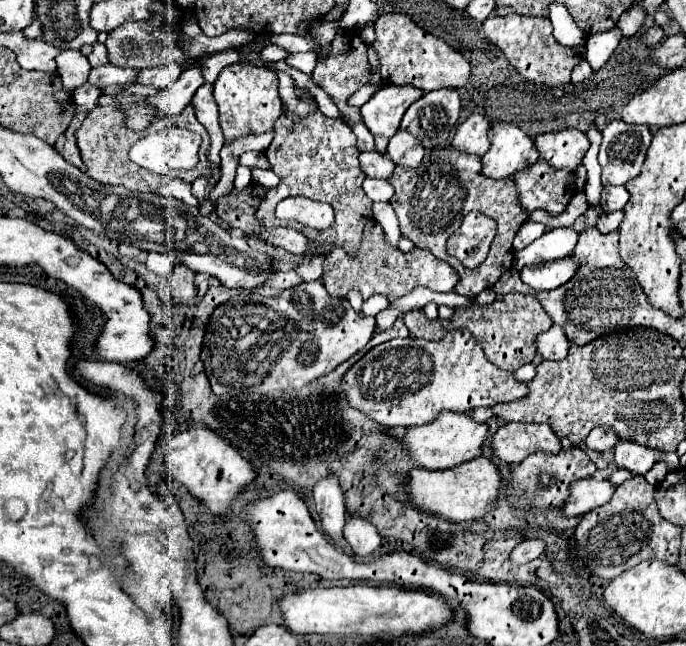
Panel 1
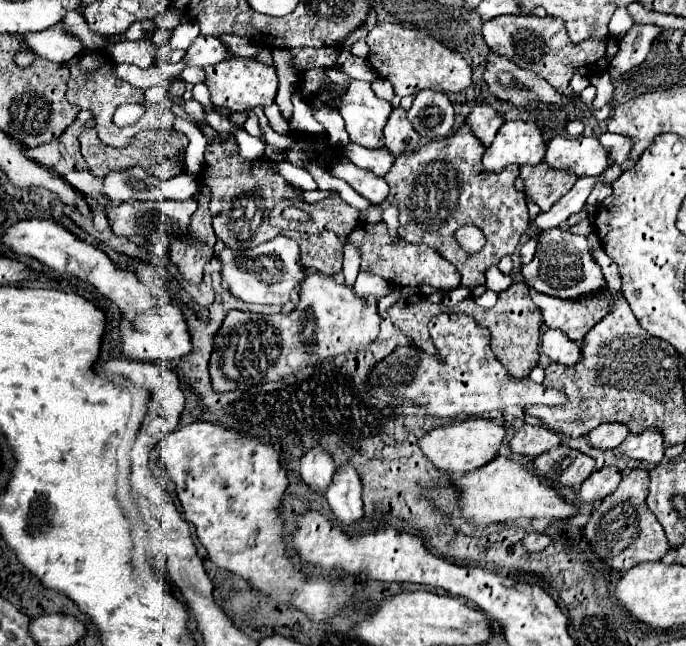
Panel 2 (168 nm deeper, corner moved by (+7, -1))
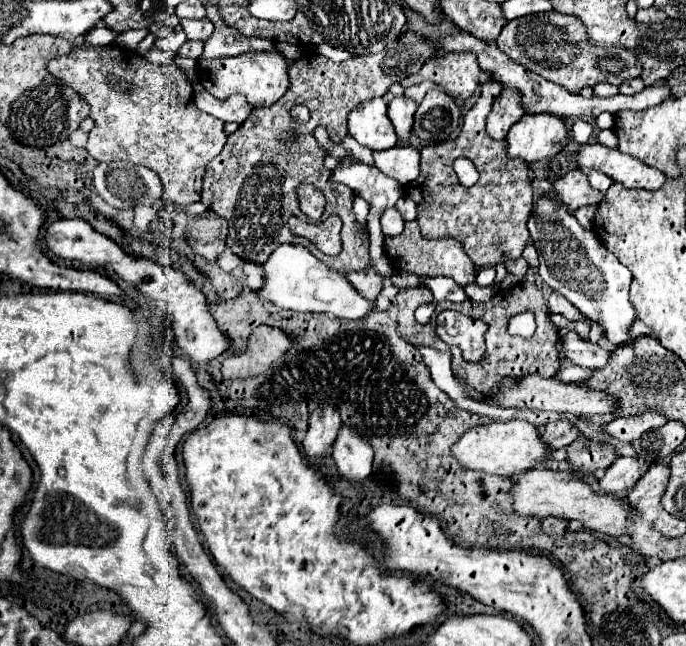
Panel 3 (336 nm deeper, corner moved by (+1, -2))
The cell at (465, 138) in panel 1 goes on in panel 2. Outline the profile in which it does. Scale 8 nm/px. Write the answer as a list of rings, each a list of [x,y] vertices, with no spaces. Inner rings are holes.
[[[474,106],[472,112],[466,118],[466,124],[470,126],[472,134],[482,142],[482,146],[490,146],[498,128],[502,126],[502,116],[492,110],[490,106]]]

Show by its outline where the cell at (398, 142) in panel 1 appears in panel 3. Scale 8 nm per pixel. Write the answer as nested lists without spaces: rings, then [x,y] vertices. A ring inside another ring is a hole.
[[[404,95],[390,97],[390,101],[388,101],[388,117],[390,117],[400,141],[406,141],[410,137],[410,133],[412,133],[416,107],[418,105],[412,99],[404,97]]]

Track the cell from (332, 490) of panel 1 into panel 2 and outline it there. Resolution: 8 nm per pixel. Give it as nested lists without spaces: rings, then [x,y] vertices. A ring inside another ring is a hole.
[[[316,448],[316,450],[308,450],[308,454],[304,454],[302,464],[300,464],[300,476],[302,476],[302,482],[312,492],[324,494],[330,488],[334,474],[336,474],[336,466],[328,452]]]

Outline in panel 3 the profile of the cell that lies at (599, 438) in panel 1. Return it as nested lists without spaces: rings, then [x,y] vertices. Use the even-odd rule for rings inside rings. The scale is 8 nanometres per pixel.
[[[644,411],[638,415],[630,415],[630,417],[618,417],[618,419],[610,421],[604,427],[604,431],[618,441],[630,441],[632,443],[642,433],[646,433],[650,429],[658,429],[666,423],[668,423],[666,415],[662,415],[658,411]]]

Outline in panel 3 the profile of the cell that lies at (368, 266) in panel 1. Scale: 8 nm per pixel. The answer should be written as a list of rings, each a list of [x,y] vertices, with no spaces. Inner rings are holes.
[[[408,221],[400,235],[386,237],[384,253],[396,271],[408,271],[418,277],[452,277],[462,287],[476,279],[476,267],[472,259],[464,253],[462,243],[456,239],[426,239],[420,233],[418,221]]]

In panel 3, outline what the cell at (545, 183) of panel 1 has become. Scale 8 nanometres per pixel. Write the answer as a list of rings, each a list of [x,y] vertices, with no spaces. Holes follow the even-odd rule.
[[[572,169],[566,175],[554,179],[554,189],[558,191],[556,199],[564,203],[570,211],[576,211],[584,205],[598,205],[602,201],[602,193],[592,189],[586,175],[580,169]]]

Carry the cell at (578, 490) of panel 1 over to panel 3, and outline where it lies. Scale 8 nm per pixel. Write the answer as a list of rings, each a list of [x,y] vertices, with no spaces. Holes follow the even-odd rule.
[[[618,457],[614,465],[606,469],[604,477],[600,477],[600,487],[604,493],[628,495],[640,477],[642,469],[636,457]]]

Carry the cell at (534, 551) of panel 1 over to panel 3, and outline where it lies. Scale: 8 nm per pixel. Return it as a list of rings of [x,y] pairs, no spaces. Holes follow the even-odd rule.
[[[546,517],[546,519],[542,521],[544,533],[548,533],[548,535],[552,535],[552,537],[564,535],[564,533],[566,533],[566,525],[568,525],[568,521],[566,521],[566,519],[558,519],[558,517]]]

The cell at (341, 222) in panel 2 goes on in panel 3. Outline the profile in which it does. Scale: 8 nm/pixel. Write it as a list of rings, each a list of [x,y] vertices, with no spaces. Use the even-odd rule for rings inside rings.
[[[332,215],[320,225],[310,225],[302,223],[298,217],[290,217],[288,221],[290,231],[298,237],[306,237],[310,243],[314,243],[324,255],[338,255],[342,251],[342,241],[340,241],[340,229],[342,221]]]

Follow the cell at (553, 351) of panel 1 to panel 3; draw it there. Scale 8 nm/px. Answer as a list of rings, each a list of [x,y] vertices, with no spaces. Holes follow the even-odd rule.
[[[574,331],[562,337],[562,351],[574,365],[588,369],[602,369],[610,357],[610,351],[602,349],[596,343],[590,343],[588,339],[582,339]]]

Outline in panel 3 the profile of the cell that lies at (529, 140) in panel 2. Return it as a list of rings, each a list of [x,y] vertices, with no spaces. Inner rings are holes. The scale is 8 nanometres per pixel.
[[[550,113],[524,115],[508,133],[508,155],[526,163],[550,161],[568,145],[568,127]]]

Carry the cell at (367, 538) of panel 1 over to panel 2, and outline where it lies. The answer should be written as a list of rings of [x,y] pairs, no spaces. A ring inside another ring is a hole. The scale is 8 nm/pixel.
[[[342,466],[336,470],[336,478],[326,492],[326,500],[336,516],[336,520],[344,526],[356,526],[362,520],[362,486],[356,470],[352,466]]]

